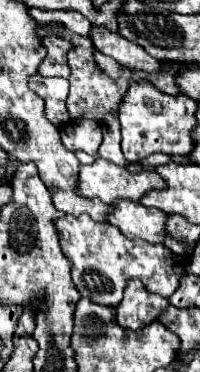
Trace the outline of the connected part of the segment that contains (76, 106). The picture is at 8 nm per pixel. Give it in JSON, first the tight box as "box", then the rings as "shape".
{"box":[64,33,180,121],"shape":[[[64,33],[66,39],[70,39],[70,43],[74,45],[74,49],[68,53],[68,65],[70,65],[70,95],[68,95],[68,101],[66,101],[66,107],[68,107],[68,113],[72,119],[80,119],[80,117],[88,117],[88,119],[94,119],[94,121],[102,121],[102,117],[110,111],[118,111],[118,105],[126,93],[126,87],[128,87],[128,81],[130,79],[150,79],[160,91],[166,91],[170,95],[176,95],[180,93],[180,89],[174,85],[174,73],[176,69],[174,67],[162,67],[162,73],[160,75],[146,75],[144,71],[130,71],[124,67],[124,75],[118,79],[118,81],[110,81],[102,71],[100,67],[96,65],[94,61],[94,55],[92,55],[92,41],[88,37],[82,37],[82,35],[76,35],[76,33]]]}

